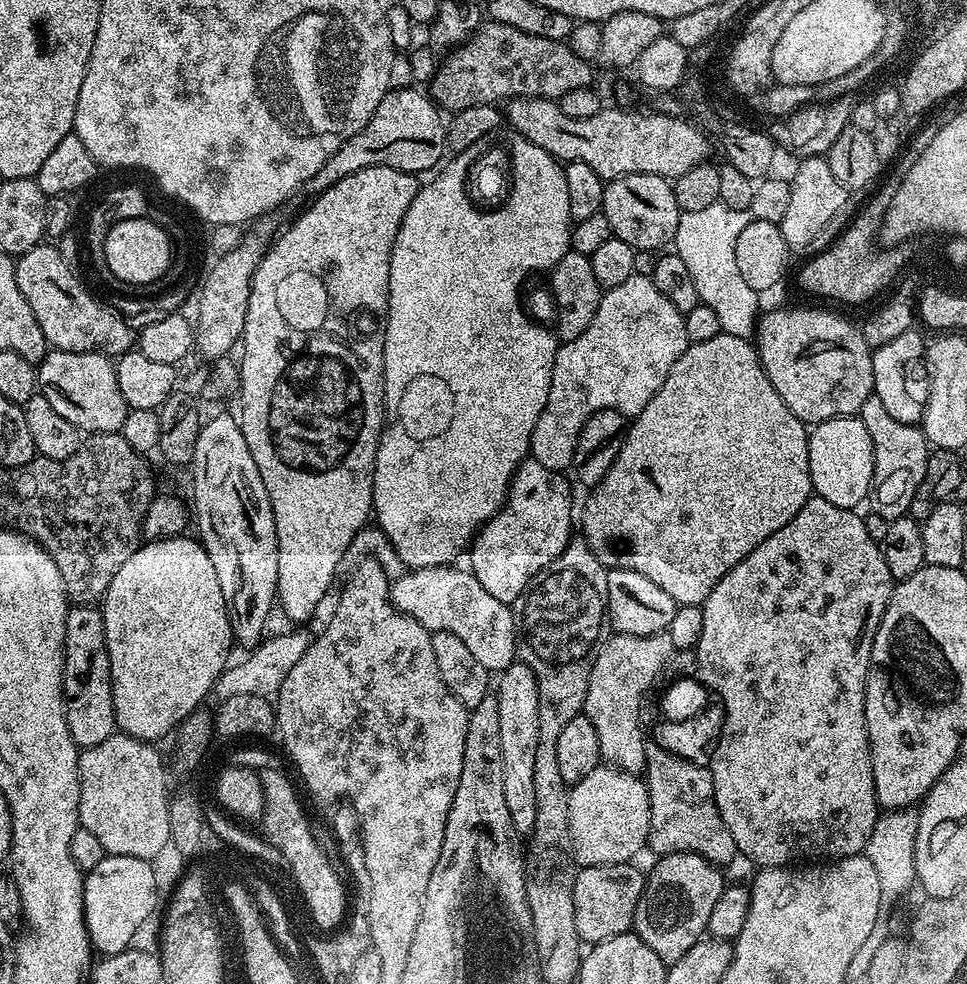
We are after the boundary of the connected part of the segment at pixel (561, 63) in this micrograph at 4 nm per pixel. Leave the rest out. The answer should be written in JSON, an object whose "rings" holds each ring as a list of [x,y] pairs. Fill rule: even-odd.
{"rings":[[[491,22],[481,23],[475,35],[480,44],[476,48],[457,47],[451,53],[448,61],[441,63],[436,70],[440,80],[440,96],[435,103],[445,113],[455,114],[466,110],[470,106],[479,104],[503,105],[510,100],[517,100],[519,96],[541,96],[543,100],[559,101],[562,94],[570,90],[587,88],[593,83],[592,68],[563,40],[551,40],[532,34],[522,34],[522,30],[514,30],[512,26],[502,26]]]}

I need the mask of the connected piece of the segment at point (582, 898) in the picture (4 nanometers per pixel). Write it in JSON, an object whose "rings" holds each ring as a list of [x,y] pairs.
{"rings":[[[635,863],[603,864],[593,868],[581,867],[576,874],[574,882],[574,926],[578,930],[581,941],[585,945],[600,944],[604,940],[614,938],[618,934],[632,928],[632,919],[638,906],[638,898],[642,898],[644,882],[646,879],[643,871],[636,869]]]}

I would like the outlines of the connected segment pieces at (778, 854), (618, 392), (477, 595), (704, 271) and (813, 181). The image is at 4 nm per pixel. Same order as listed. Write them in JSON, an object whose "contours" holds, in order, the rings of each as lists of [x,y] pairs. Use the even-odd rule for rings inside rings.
{"contours":[[[[813,494],[808,497],[808,501],[802,506],[802,510],[798,510],[798,514],[794,514],[794,518],[790,522],[786,522],[786,526],[782,526],[782,530],[770,534],[770,538],[766,538],[754,550],[750,550],[750,554],[746,554],[746,558],[742,558],[742,562],[738,562],[738,566],[731,568],[731,570],[720,579],[718,586],[714,586],[714,590],[710,590],[710,594],[703,602],[702,638],[698,638],[694,649],[694,655],[696,655],[696,672],[694,672],[694,676],[706,689],[711,690],[713,693],[716,691],[717,694],[720,695],[718,700],[724,708],[724,727],[721,730],[720,740],[717,742],[716,749],[714,749],[710,761],[714,798],[722,822],[726,822],[726,830],[730,830],[730,838],[734,838],[734,846],[736,847],[737,853],[739,853],[741,857],[745,856],[746,859],[753,860],[754,863],[760,864],[756,866],[759,866],[761,869],[782,868],[791,865],[793,862],[803,861],[800,860],[803,856],[824,856],[820,858],[843,860],[846,856],[861,855],[868,847],[868,839],[876,825],[878,805],[876,802],[876,791],[874,790],[874,770],[870,762],[870,746],[868,745],[866,714],[864,713],[864,695],[866,694],[866,686],[868,685],[868,667],[870,666],[870,658],[872,657],[874,634],[882,622],[884,611],[892,597],[893,587],[894,581],[890,574],[890,566],[886,566],[884,549],[878,541],[874,538],[870,538],[870,534],[864,525],[864,516],[861,515],[859,511],[851,508],[834,506],[834,502],[826,502],[826,498]]],[[[631,276],[622,282],[622,286],[607,289],[600,297],[598,311],[594,313],[590,326],[586,326],[578,338],[565,340],[557,347],[550,394],[532,431],[531,459],[542,462],[542,466],[555,472],[564,472],[573,467],[577,459],[578,434],[582,434],[582,426],[586,426],[594,413],[618,410],[623,416],[635,418],[644,409],[646,402],[654,398],[662,382],[666,382],[670,366],[682,358],[689,346],[684,318],[685,313],[679,312],[674,302],[670,302],[670,298],[658,290],[651,276]]],[[[445,566],[442,568],[413,568],[397,575],[398,605],[397,610],[412,616],[429,632],[449,632],[454,638],[462,638],[462,643],[486,666],[489,673],[499,674],[509,668],[517,659],[516,655],[516,617],[512,615],[509,605],[498,602],[494,594],[489,594],[482,587],[482,582],[467,567]]],[[[726,202],[708,206],[703,210],[681,213],[678,230],[672,242],[677,256],[689,268],[693,275],[694,286],[698,289],[701,303],[710,306],[718,314],[721,331],[735,337],[751,339],[755,335],[760,309],[758,310],[759,293],[750,289],[738,271],[735,247],[738,237],[753,219],[749,209],[736,210]]],[[[823,155],[801,159],[796,173],[790,176],[790,203],[780,222],[782,238],[786,238],[789,253],[804,252],[824,232],[824,227],[839,214],[850,196],[849,189],[834,178]]]]}

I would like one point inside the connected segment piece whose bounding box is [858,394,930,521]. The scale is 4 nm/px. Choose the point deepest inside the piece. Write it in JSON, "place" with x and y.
{"place":[901,451]}

